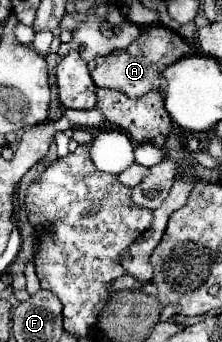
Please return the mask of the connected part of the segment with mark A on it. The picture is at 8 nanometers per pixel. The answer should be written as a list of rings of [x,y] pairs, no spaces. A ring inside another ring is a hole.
[[[149,26],[141,34],[141,38],[135,40],[127,50],[119,50],[109,56],[97,58],[91,76],[93,82],[101,88],[115,88],[123,90],[129,96],[139,96],[151,88],[159,88],[161,72],[187,54],[191,54],[191,44],[183,40],[175,30],[169,30],[165,26]]]

